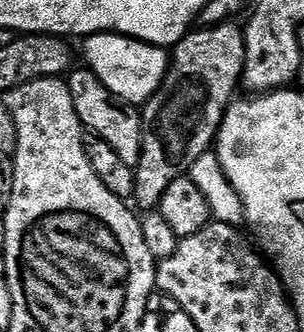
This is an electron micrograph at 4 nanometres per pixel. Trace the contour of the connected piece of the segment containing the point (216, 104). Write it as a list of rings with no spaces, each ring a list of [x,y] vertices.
[[[227,21],[214,26],[202,25],[185,35],[172,49],[166,76],[160,89],[141,108],[142,152],[134,172],[136,189],[133,198],[133,202],[138,203],[139,212],[153,212],[164,197],[164,189],[168,189],[172,181],[183,178],[196,161],[196,157],[200,157],[215,146],[222,119],[226,116],[226,108],[235,98],[234,90],[239,90],[242,81],[246,56],[246,33],[243,24],[236,22]]]

